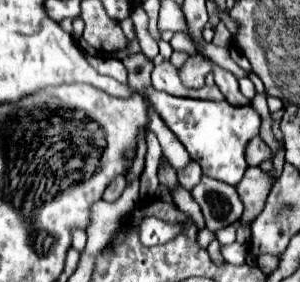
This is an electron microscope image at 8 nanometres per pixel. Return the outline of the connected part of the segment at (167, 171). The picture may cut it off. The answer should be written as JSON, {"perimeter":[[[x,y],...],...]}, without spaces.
{"perimeter":[[[159,166],[157,176],[159,176],[159,182],[161,182],[163,186],[167,186],[169,190],[171,190],[173,186],[177,186],[177,178],[175,178],[175,168],[173,168],[173,166]]]}

